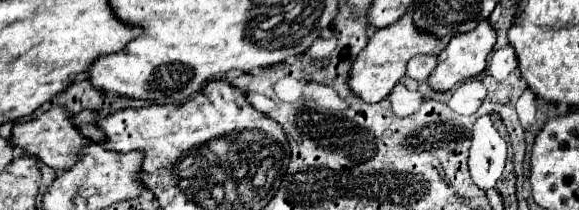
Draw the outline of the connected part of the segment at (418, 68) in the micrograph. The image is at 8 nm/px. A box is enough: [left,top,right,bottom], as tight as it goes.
[405,55,437,81]

